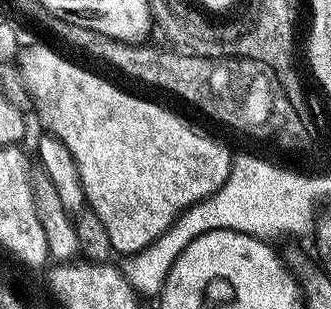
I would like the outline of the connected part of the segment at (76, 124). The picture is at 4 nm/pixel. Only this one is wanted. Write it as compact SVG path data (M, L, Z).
M32 45L21 48L18 54L18 66L29 88L29 93L33 97L35 105L35 116L40 116L40 121L45 125L47 132L53 137L62 139L66 147L70 147L70 153L78 163L78 171L82 175L82 183L86 191L91 212L96 213L102 223L106 223L106 231L110 231L110 243L113 250L120 255L131 255L140 253L143 249L149 249L166 231L170 231L172 224L185 213L187 209L193 209L198 203L210 199L217 191L224 186L226 179L230 179L234 153L228 149L223 149L212 137L203 137L196 129L191 129L182 118L176 113L171 113L168 109L163 109L160 105L155 105L152 101L143 101L140 97L131 97L128 93L123 93L116 85L111 85L108 81L103 81L96 73L91 73L88 69L83 69L80 65L75 65L72 61L67 61L60 53L55 53L48 45Z

